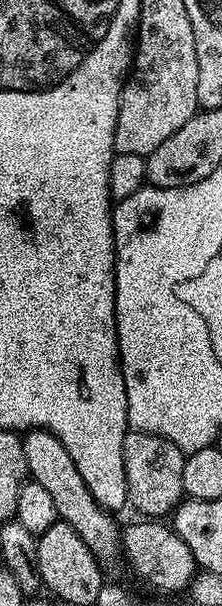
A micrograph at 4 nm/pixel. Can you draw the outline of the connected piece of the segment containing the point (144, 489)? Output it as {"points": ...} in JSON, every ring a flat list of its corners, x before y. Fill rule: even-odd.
{"points":[[129,430,124,436,124,464,128,503,136,506,144,517,168,517,185,498,182,469,185,454,170,441,145,431]]}

